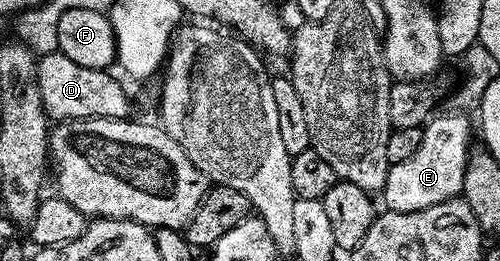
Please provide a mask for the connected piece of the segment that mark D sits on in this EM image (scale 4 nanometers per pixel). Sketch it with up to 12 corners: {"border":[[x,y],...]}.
{"border":[[60,52],[37,59],[47,115],[129,119],[109,69]]}

